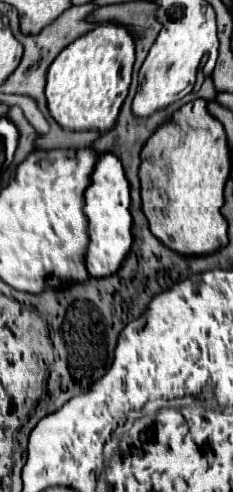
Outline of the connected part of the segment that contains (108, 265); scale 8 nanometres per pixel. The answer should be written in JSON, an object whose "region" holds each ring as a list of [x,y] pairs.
{"region":[[[103,153],[95,165],[95,171],[91,175],[91,185],[85,195],[85,215],[89,219],[89,249],[85,257],[85,265],[91,277],[109,277],[113,275],[123,259],[127,257],[133,235],[131,235],[131,187],[125,177],[125,169],[117,155]]]}

